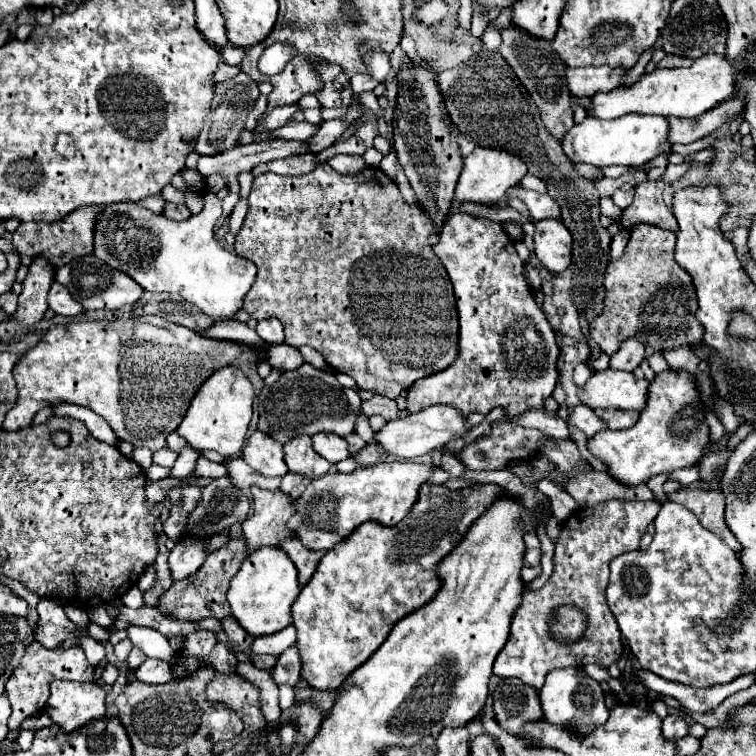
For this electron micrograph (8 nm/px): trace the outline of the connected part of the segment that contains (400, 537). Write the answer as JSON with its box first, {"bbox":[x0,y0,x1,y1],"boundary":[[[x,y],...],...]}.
{"bbox":[293,484,511,692],"boundary":[[[423,484],[409,518],[405,516],[397,526],[365,522],[353,532],[353,536],[331,548],[293,602],[293,626],[297,628],[297,648],[303,660],[301,676],[309,686],[323,692],[339,690],[343,680],[385,642],[391,628],[401,618],[429,604],[441,590],[441,578],[437,572],[439,562],[457,548],[473,522],[499,498],[511,498],[511,494],[497,484],[475,484],[459,490],[449,490],[441,484]]]}

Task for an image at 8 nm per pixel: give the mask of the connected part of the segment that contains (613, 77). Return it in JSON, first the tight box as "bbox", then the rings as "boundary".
{"bbox":[569,66,625,96],"boundary":[[[585,66],[585,68],[569,68],[569,92],[573,96],[593,96],[597,92],[609,92],[621,84],[625,70],[621,66]]]}

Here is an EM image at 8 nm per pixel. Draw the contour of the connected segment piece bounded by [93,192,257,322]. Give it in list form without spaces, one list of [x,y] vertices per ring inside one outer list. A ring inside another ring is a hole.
[[[211,192],[205,194],[205,208],[183,222],[145,210],[137,202],[107,204],[95,222],[93,254],[107,266],[131,276],[147,292],[179,292],[215,322],[229,320],[241,308],[257,268],[215,240],[213,226],[219,216],[221,200]]]

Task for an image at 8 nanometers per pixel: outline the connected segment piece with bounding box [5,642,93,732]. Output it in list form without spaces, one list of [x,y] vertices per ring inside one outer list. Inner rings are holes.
[[[33,642],[29,646],[29,650],[25,652],[25,656],[21,658],[19,666],[13,670],[7,686],[5,686],[5,694],[11,702],[11,718],[9,718],[9,730],[17,732],[21,722],[37,712],[41,712],[47,704],[47,696],[49,696],[49,684],[57,678],[63,680],[93,680],[93,666],[87,662],[85,652],[81,650],[81,646],[69,646],[69,648],[55,648],[55,650],[47,650],[43,648],[39,642]],[[87,672],[91,672],[91,676],[87,676]]]

